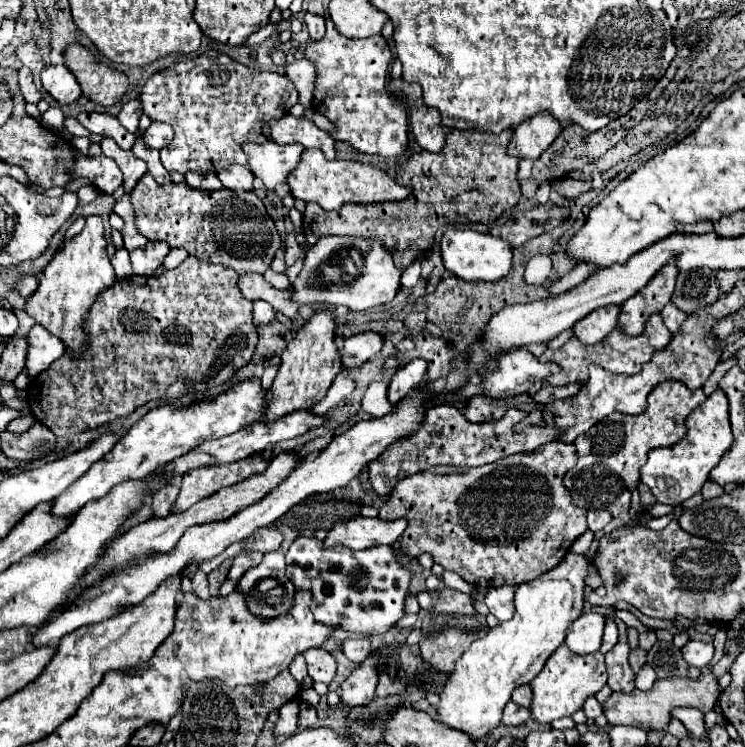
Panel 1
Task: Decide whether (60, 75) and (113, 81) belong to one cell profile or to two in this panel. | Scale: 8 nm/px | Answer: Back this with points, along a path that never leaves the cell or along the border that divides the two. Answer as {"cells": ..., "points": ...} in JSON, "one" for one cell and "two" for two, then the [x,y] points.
{"cells":"two","points":[[64,63],[75,75],[77,82],[79,82],[82,95]]}

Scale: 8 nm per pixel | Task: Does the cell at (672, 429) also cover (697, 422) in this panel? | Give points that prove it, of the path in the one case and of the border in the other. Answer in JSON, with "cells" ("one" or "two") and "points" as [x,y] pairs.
{"cells":"two","points":[[640,483],[640,471],[647,463],[648,453],[653,448],[669,447],[680,442],[687,433],[686,421],[689,414],[708,397]]}

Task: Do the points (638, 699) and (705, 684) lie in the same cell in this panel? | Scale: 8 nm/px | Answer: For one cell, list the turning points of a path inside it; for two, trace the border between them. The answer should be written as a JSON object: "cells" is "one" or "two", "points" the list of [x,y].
{"cells":"one","points":[[672,694]]}

